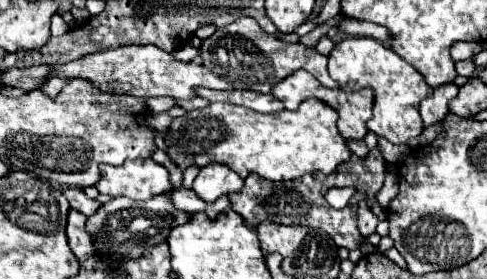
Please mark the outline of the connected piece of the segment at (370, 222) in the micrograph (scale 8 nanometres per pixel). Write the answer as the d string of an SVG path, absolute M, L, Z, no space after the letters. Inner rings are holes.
M359 202L359 214L357 214L357 220L359 220L359 232L363 236L369 236L375 232L377 224L379 224L379 218L365 206L365 202Z

